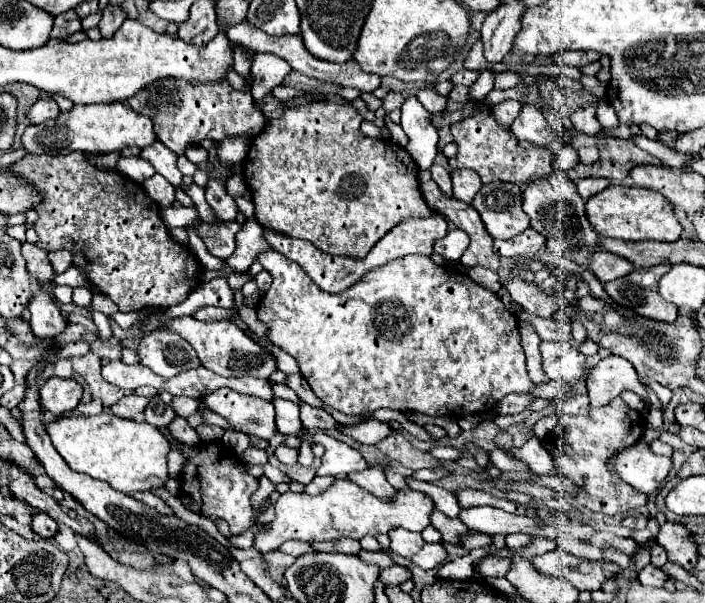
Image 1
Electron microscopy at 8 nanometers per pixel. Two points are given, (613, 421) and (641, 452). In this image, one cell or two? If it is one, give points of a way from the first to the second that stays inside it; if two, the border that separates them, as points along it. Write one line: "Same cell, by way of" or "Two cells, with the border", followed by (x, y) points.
Two cells, with the border (642, 440), (611, 455), (607, 461), (607, 467), (621, 481), (648, 496)

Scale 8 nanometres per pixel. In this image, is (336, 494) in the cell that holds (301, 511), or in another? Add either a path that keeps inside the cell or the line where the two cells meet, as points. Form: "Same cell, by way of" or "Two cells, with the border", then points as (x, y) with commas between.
Same cell, by way of (319, 505)

